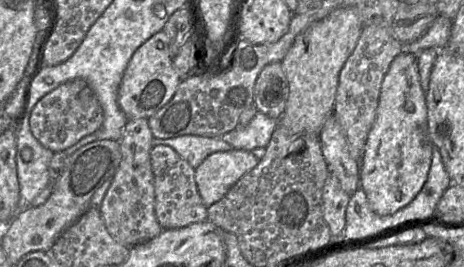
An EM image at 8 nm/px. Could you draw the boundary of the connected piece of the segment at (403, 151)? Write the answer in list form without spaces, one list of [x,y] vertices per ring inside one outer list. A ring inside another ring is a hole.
[[[404,51],[393,60],[383,79],[375,121],[359,165],[360,187],[373,212],[380,216],[392,215],[417,196],[427,180],[433,148],[417,56]]]

